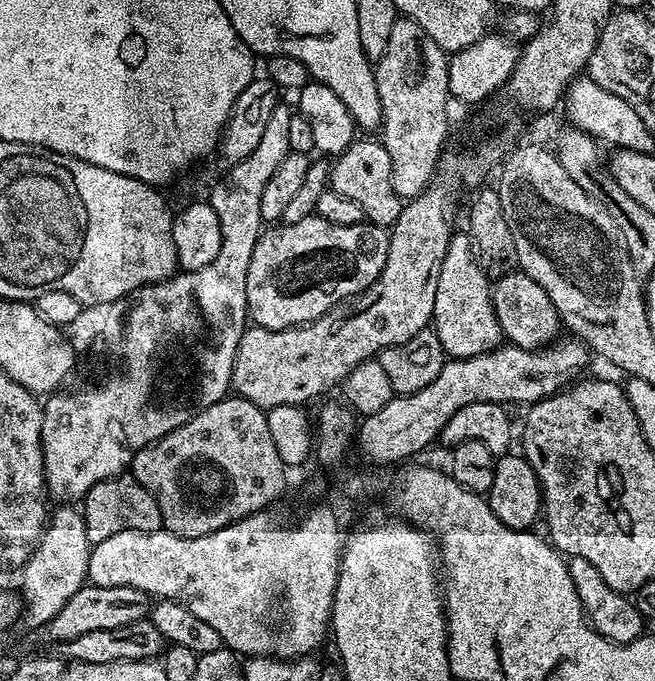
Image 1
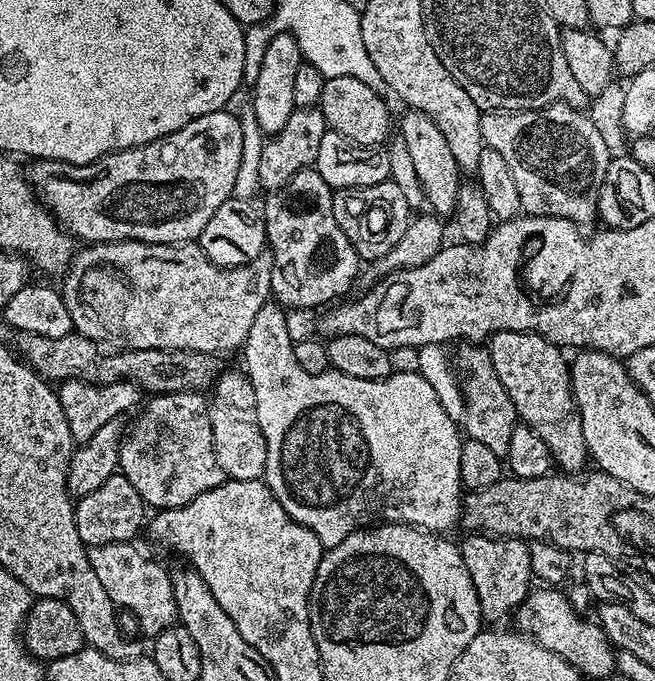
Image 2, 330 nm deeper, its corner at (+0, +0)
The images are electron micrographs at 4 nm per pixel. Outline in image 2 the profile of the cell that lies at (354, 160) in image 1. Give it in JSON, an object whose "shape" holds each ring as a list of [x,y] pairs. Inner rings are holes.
{"shape":[[[391,178],[374,186],[337,188],[332,193],[332,201],[334,218],[342,234],[346,234],[346,238],[354,246],[361,261],[371,262],[382,258],[382,254],[390,254],[390,250],[398,246],[398,238],[406,234],[410,209],[405,195]]]}

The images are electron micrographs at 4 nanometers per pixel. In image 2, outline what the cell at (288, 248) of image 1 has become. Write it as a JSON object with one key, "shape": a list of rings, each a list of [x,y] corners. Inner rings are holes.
{"shape":[[[310,167],[294,174],[282,190],[267,193],[268,201],[262,204],[264,234],[272,254],[272,296],[289,309],[319,309],[347,297],[362,271],[360,256],[334,218],[333,191]]]}

